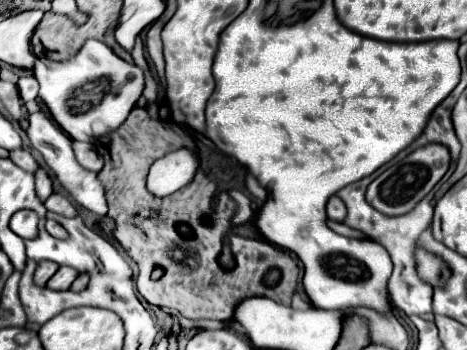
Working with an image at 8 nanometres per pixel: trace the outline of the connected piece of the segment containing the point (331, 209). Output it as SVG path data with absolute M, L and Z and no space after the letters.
M332 196L328 200L328 206L326 206L326 216L330 220L334 220L334 222L344 222L344 218L346 218L346 206L344 206L344 202L340 198Z

